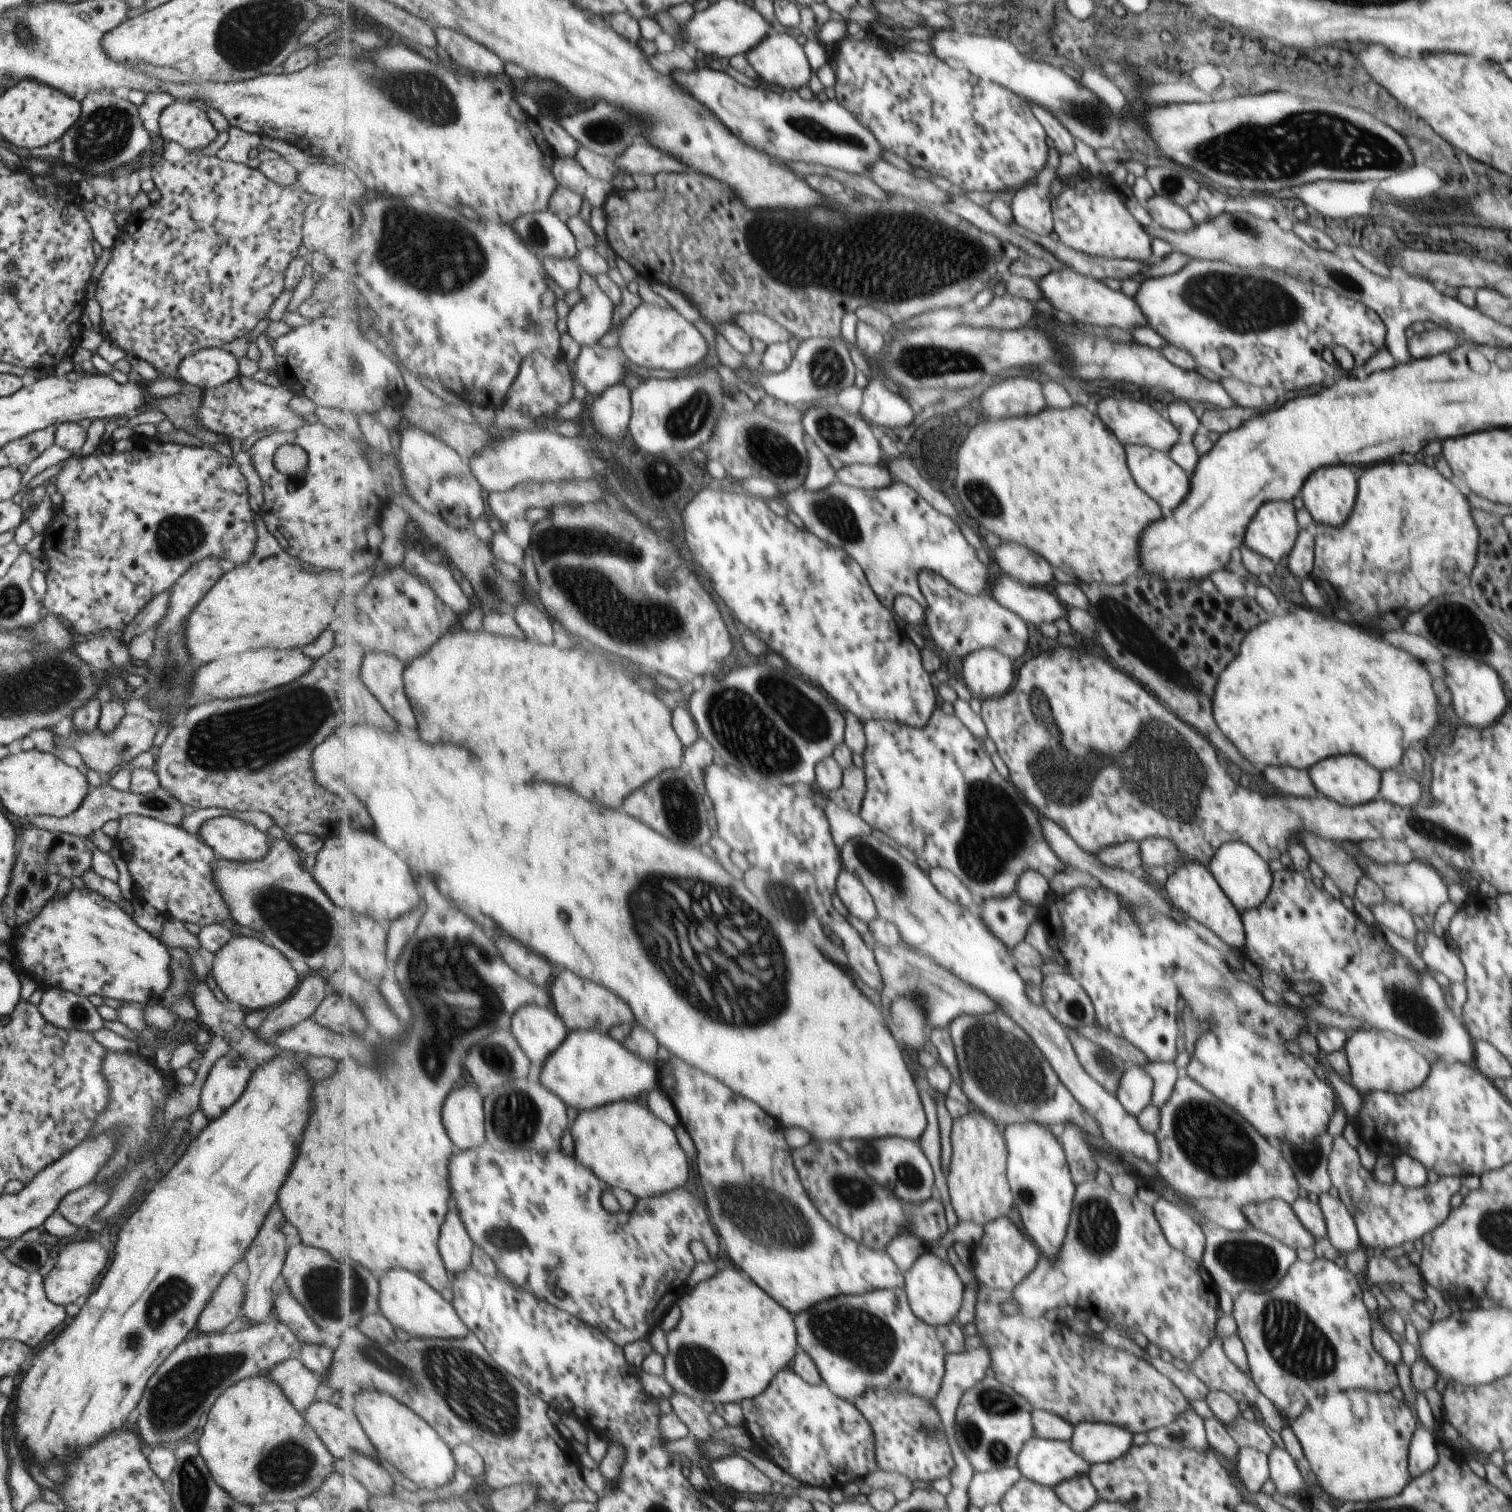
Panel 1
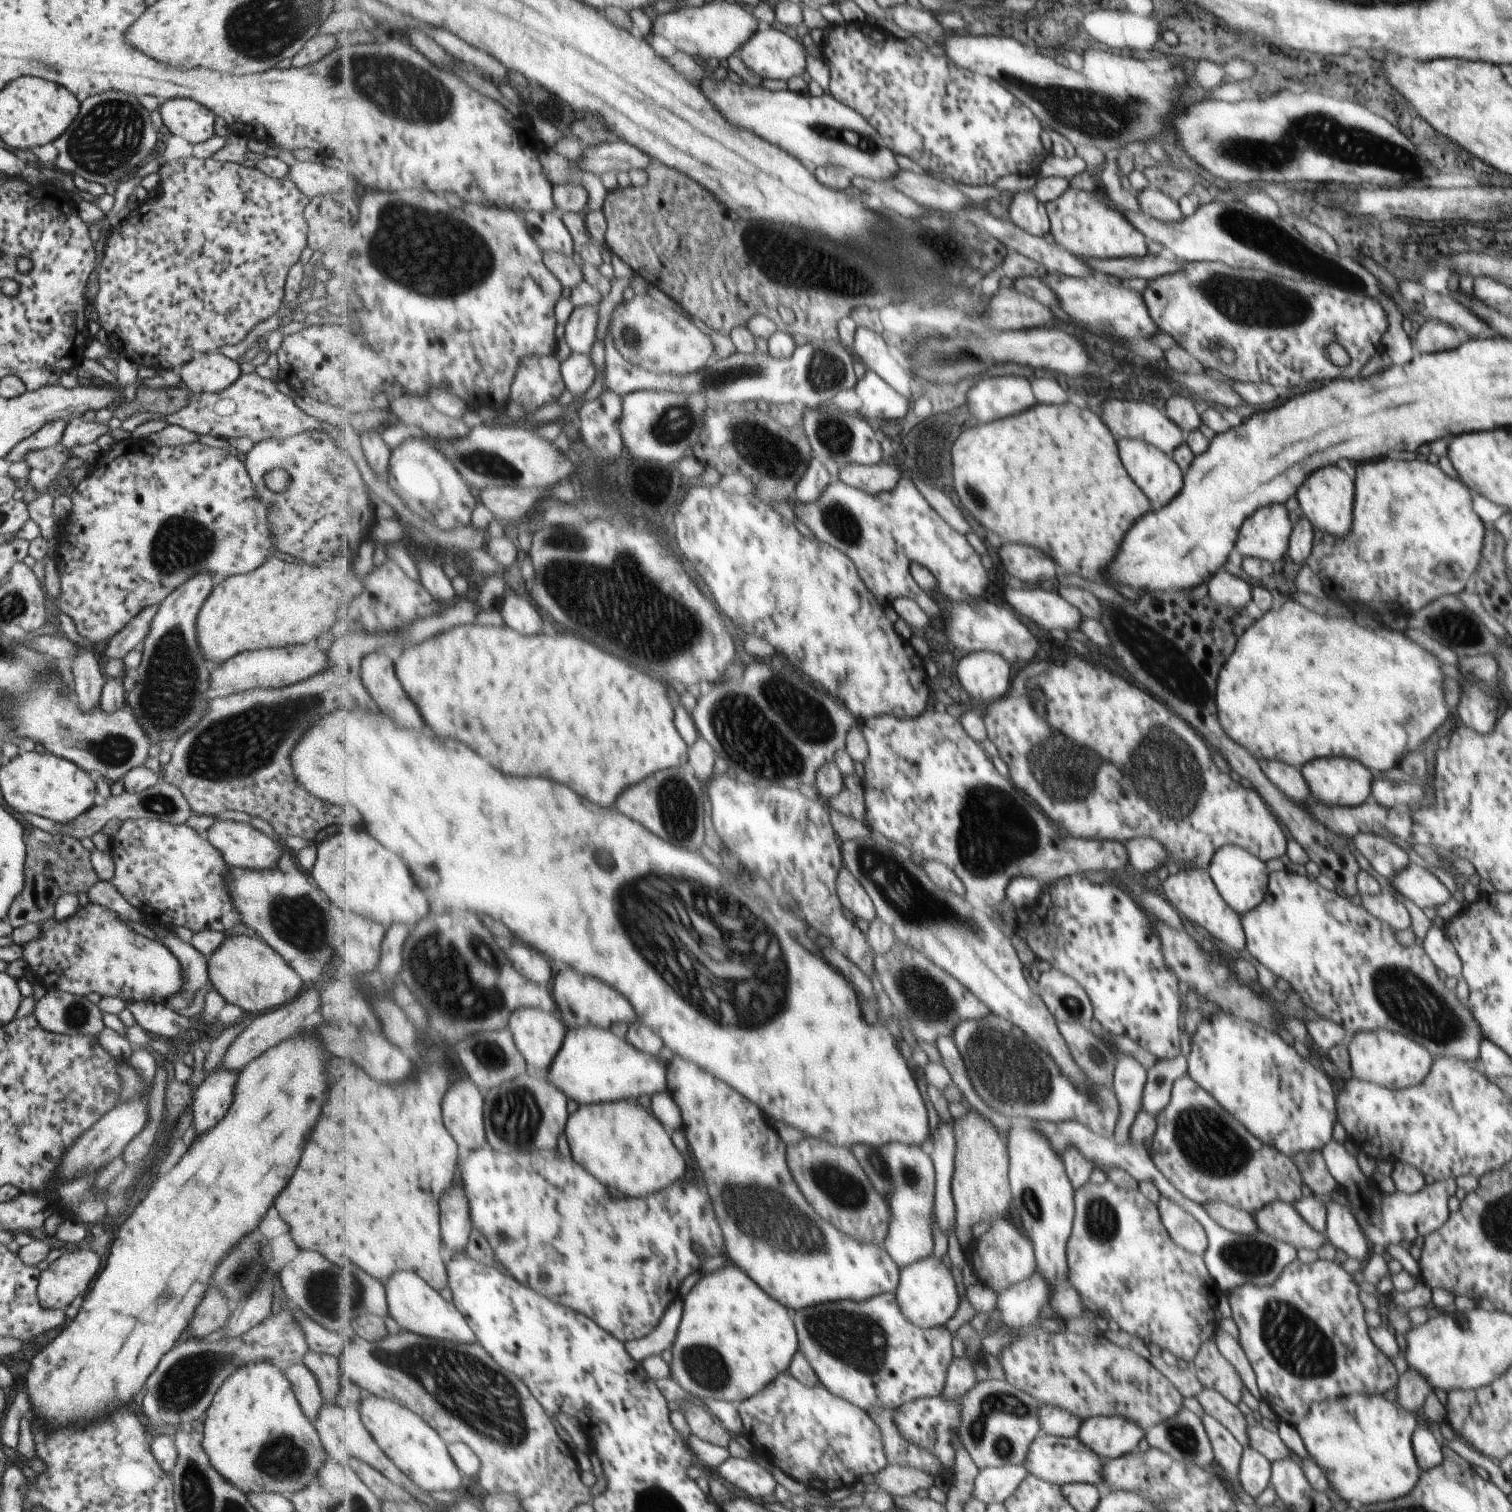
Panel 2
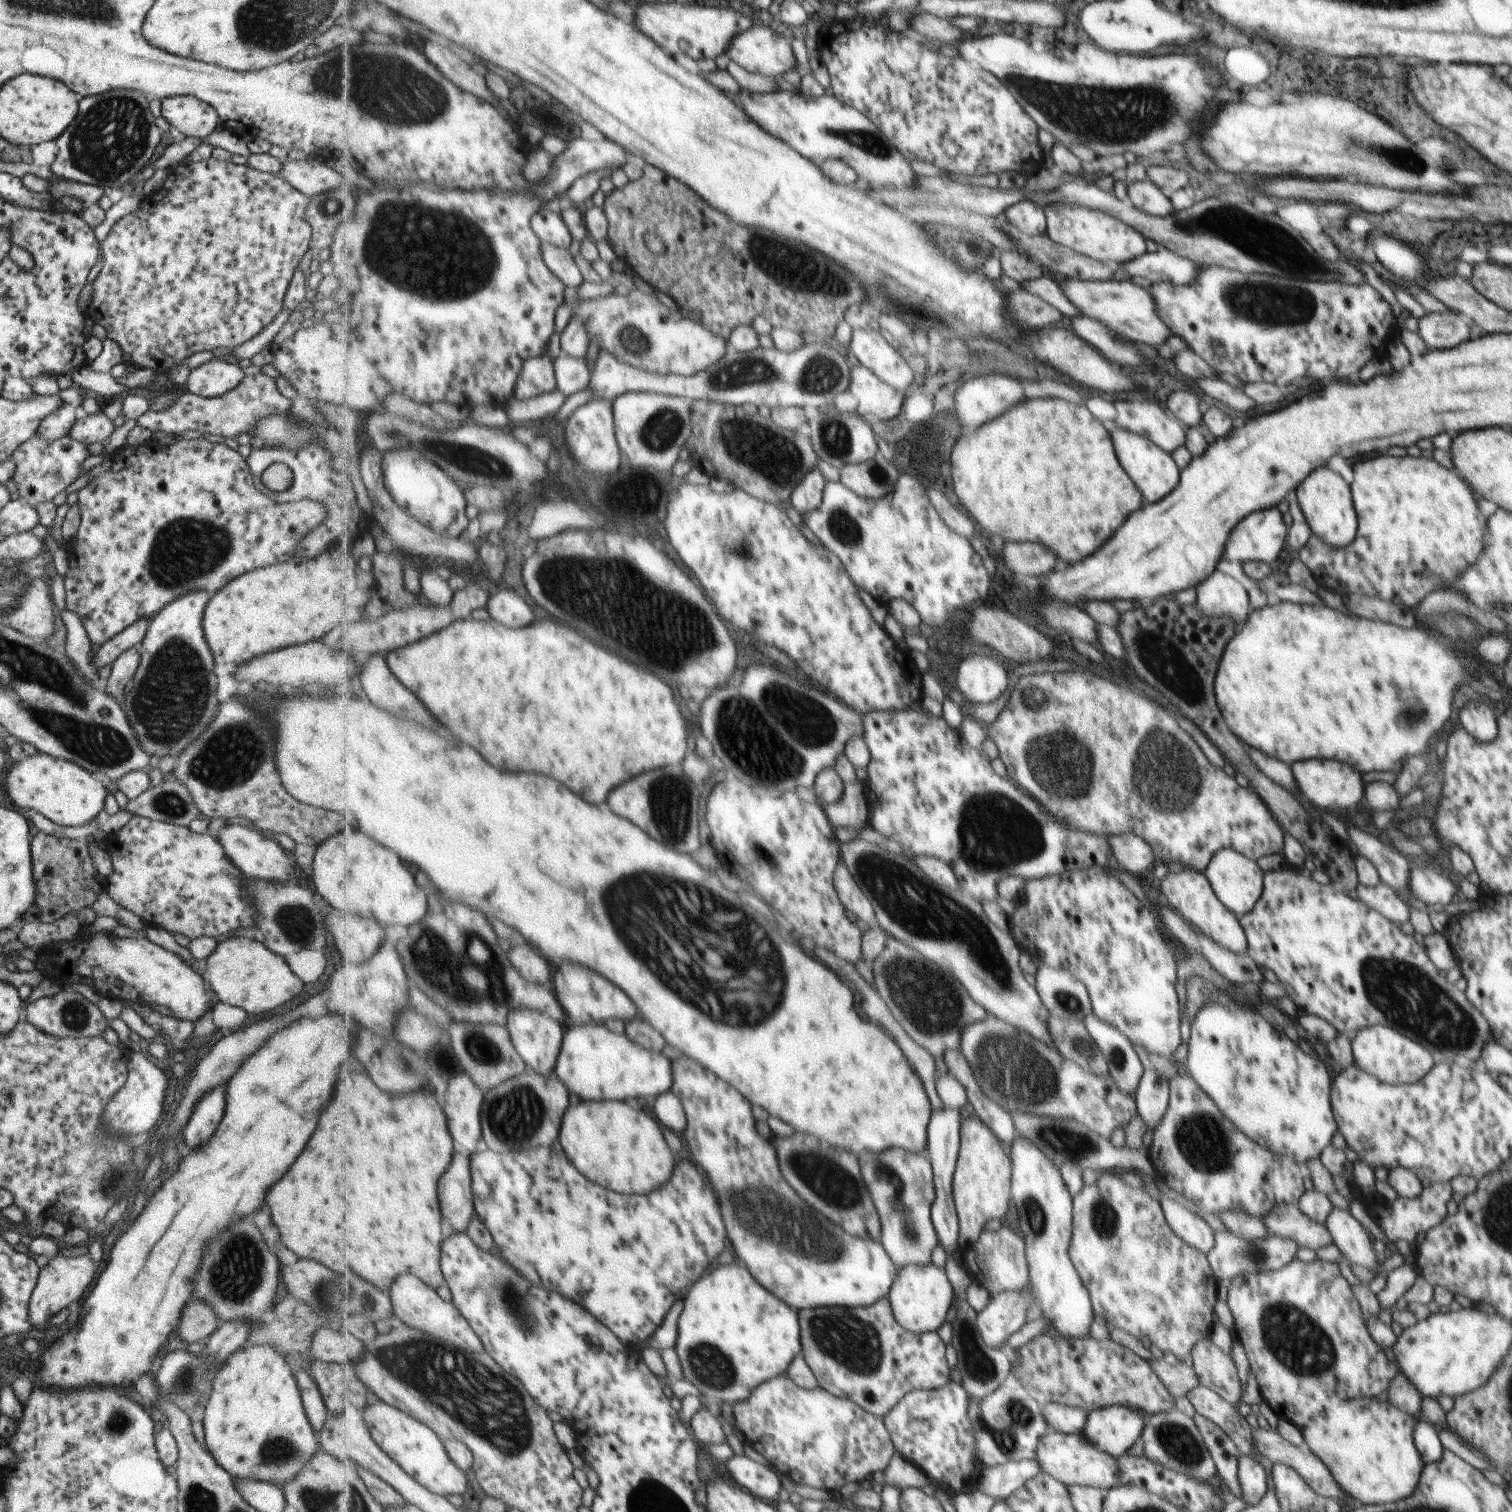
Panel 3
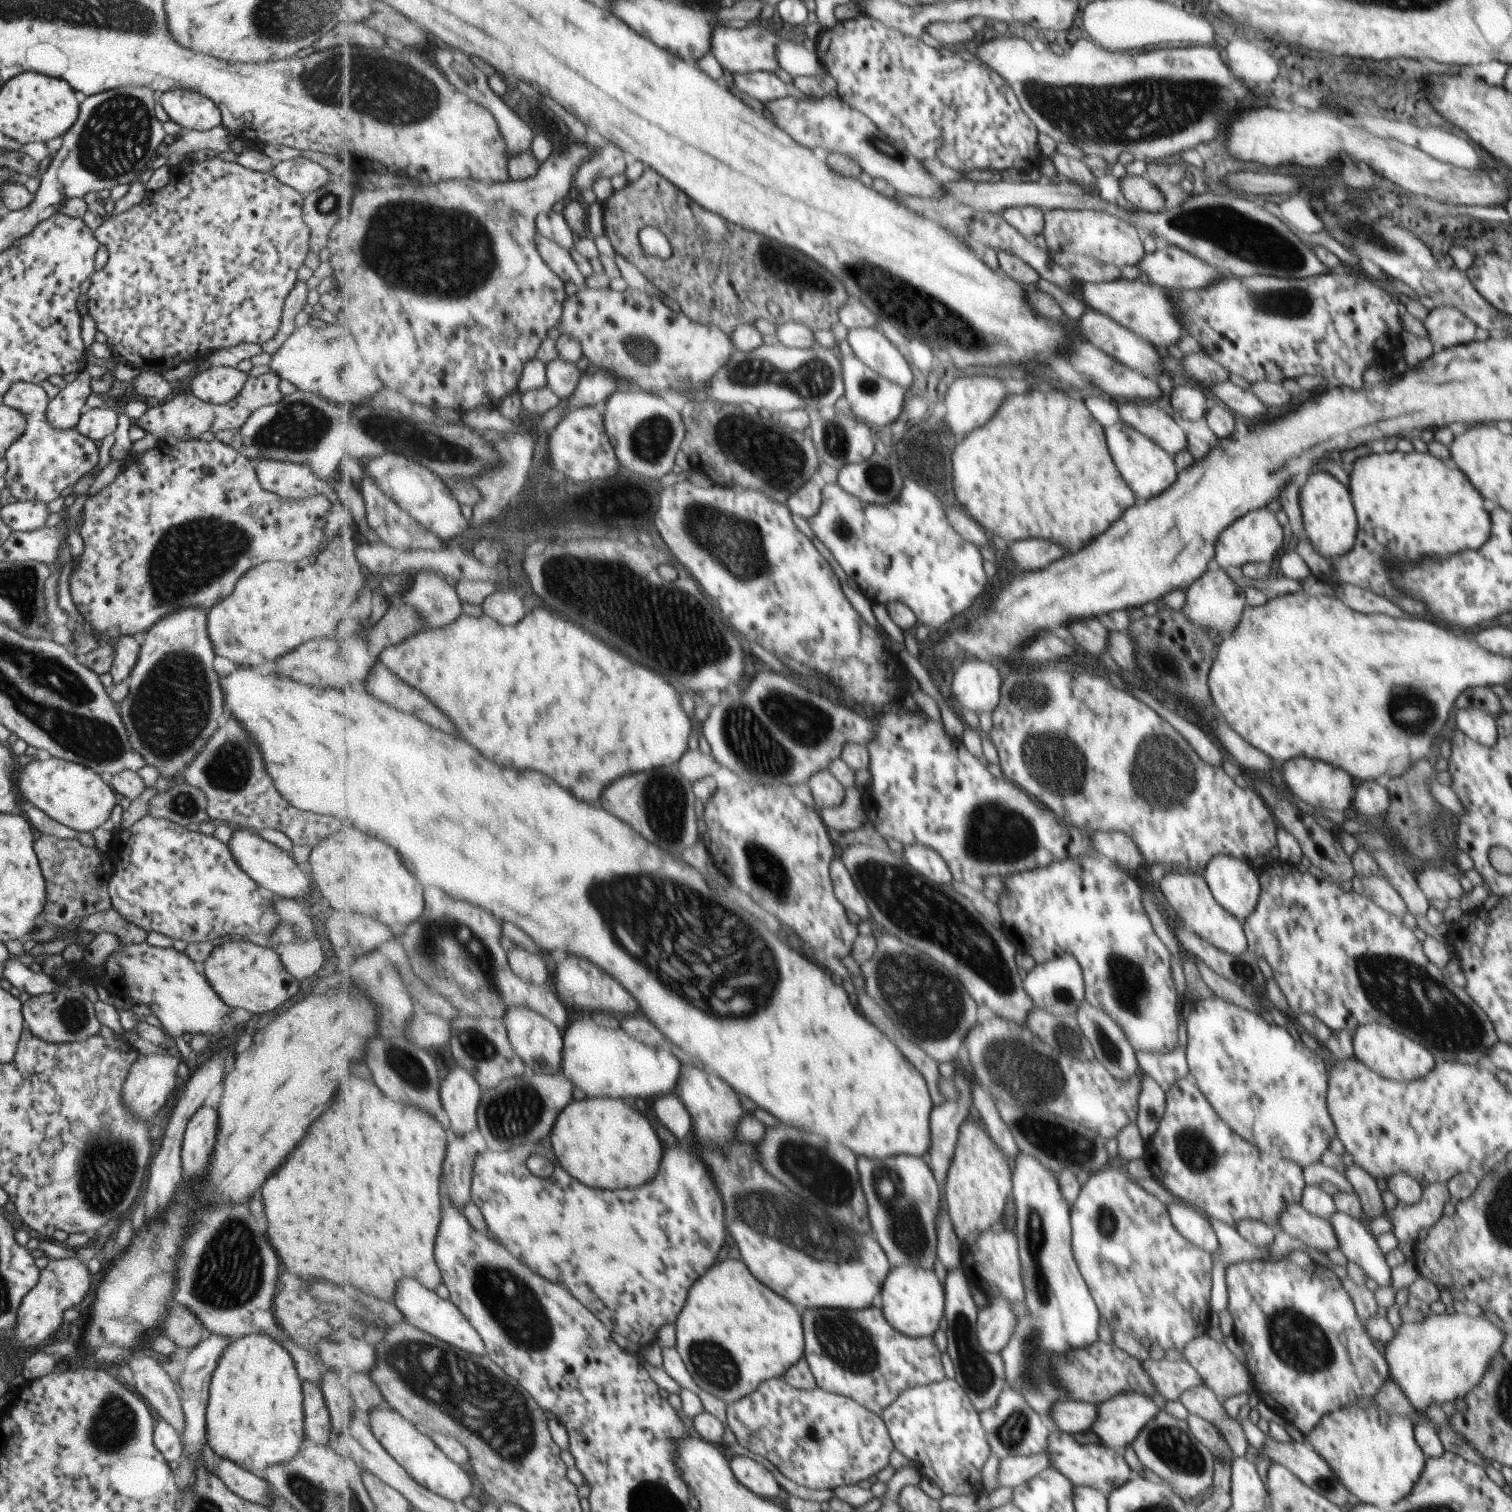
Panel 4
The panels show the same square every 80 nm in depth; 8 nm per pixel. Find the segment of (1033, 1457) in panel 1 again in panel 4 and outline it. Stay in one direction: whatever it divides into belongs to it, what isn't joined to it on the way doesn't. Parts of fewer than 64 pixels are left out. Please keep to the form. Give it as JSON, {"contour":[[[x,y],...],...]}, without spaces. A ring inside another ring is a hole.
{"contour":[[[1055,1428],[1048,1432],[1048,1442],[1044,1450],[1048,1453],[1050,1466],[1060,1472],[1062,1477],[1067,1478],[1074,1488],[1077,1485],[1093,1487],[1107,1496],[1109,1491],[1120,1487],[1121,1484],[1135,1476],[1135,1473],[1127,1468],[1119,1451],[1107,1448],[1100,1443],[1078,1444],[1073,1439],[1073,1435]]]}

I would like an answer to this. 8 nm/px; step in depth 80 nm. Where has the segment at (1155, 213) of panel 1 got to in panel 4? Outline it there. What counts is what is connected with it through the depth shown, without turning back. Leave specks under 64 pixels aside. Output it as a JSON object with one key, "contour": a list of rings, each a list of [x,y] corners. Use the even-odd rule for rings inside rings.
{"contour":[[[1126,174],[1119,180],[1119,188],[1125,200],[1136,210],[1155,213],[1163,208],[1163,196],[1144,176]]]}

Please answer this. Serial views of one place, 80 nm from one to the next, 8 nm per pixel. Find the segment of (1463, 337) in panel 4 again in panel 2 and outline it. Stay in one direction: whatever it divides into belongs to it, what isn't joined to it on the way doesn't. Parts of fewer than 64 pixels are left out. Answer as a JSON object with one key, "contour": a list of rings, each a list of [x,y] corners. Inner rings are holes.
{"contour":[[[1435,319],[1427,320],[1411,338],[1411,346],[1421,354],[1457,348],[1457,344],[1459,344],[1459,338],[1455,330],[1448,324]]]}

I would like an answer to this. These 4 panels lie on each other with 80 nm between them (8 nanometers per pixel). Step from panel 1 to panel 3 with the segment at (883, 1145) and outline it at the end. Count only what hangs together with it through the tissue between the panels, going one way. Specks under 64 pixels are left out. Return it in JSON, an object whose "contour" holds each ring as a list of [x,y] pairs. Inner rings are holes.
{"contour":[[[893,1146],[880,1154],[863,1152],[861,1168],[882,1222],[880,1241],[891,1254],[899,1269],[914,1264],[933,1264],[931,1252],[940,1242],[932,1219],[932,1206],[936,1202],[935,1172],[932,1161],[923,1153],[911,1152]]]}

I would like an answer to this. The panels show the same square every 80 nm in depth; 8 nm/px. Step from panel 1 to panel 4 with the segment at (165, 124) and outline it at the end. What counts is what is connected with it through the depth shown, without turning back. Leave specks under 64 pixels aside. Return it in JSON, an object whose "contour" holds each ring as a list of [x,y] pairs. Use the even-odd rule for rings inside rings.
{"contour":[[[173,89],[158,98],[167,118],[182,130],[206,131],[220,125],[220,112],[211,100],[193,91]]]}

